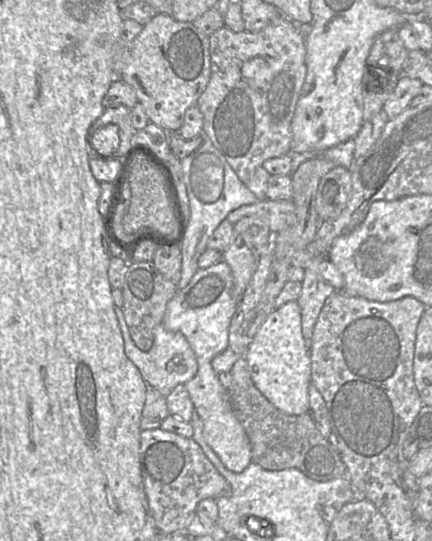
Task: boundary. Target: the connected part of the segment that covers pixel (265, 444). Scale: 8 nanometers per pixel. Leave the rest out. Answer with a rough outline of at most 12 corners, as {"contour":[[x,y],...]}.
{"contour":[[244,356],[228,399],[253,462],[319,482],[346,477],[309,412],[289,415],[255,386]]}

